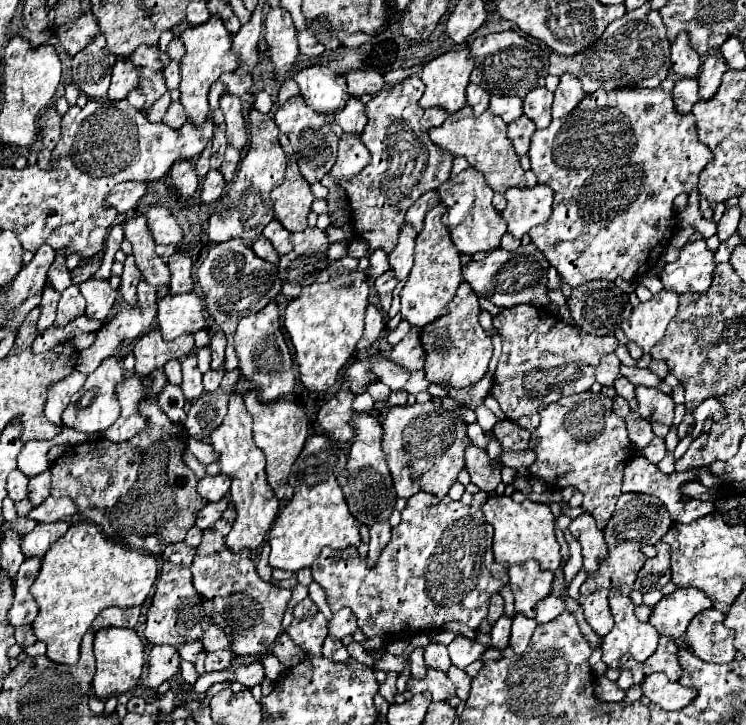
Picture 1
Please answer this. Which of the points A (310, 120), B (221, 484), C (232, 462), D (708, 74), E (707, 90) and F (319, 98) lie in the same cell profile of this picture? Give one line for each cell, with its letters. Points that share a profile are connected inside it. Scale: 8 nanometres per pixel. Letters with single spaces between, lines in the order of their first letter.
A
B
C
D E
F

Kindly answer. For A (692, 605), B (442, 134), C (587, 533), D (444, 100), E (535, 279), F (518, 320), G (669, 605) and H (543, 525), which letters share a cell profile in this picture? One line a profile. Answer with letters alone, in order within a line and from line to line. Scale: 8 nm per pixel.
A G
B
C
D
E
F
H

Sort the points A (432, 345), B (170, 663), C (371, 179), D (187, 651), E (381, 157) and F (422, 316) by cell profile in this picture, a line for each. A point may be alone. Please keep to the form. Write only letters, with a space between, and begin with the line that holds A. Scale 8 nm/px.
A
B
C E
D
F

